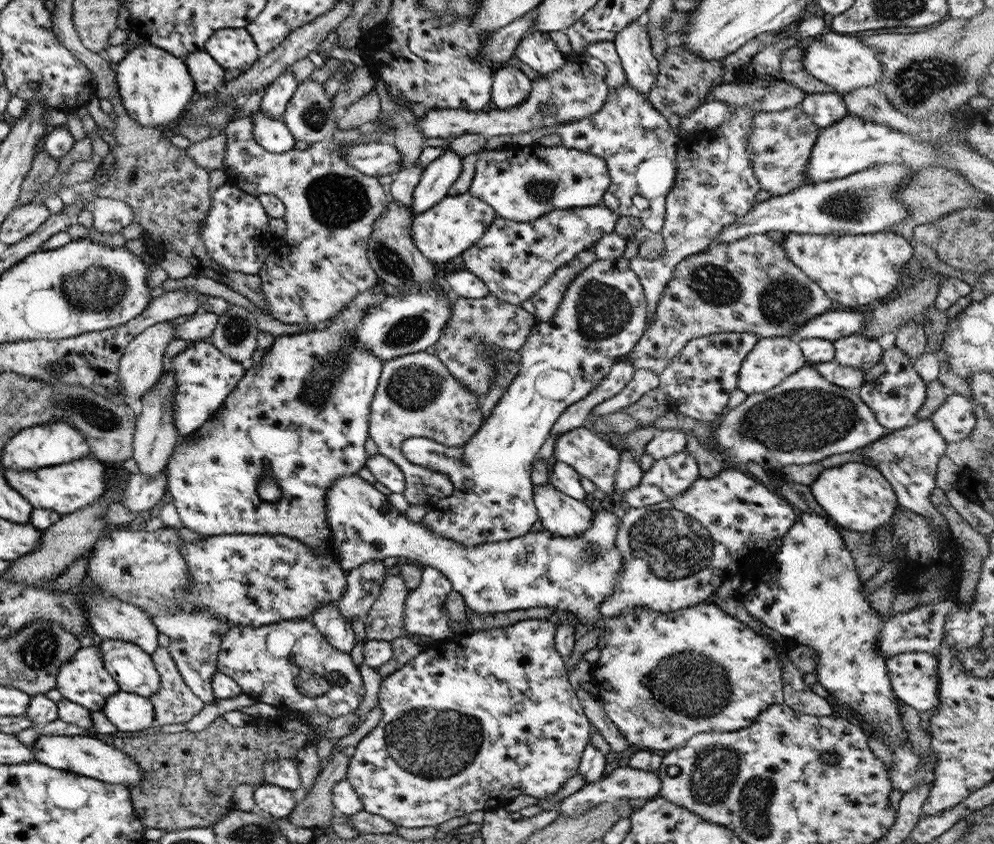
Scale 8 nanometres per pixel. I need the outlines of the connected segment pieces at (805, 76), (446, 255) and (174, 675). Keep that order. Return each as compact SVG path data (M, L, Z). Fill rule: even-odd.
M803 45L789 48L785 52L782 52L780 56L779 70L778 74L775 76L777 79L784 80L797 88L803 90L803 94L813 94L813 93L823 93L823 92L832 92L831 86L813 78L809 73L804 71L802 65L803 58Z
M465 191L457 196L446 196L431 208L413 215L410 220L411 239L413 239L415 249L428 261L447 262L459 256L460 252L469 246L473 246L495 217L497 216L494 210L488 204Z
M158 648L151 654L150 660L154 664L155 670L159 675L159 688L148 696L149 702L153 706L154 726L165 726L169 724L183 725L198 714L205 704L189 690L189 687L183 682L176 664L173 663L171 656L168 654L169 649Z

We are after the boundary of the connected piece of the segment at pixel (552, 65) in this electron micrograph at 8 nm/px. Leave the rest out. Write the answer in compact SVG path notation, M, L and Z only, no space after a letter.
M533 30L525 38L519 39L514 56L539 75L559 69L567 62L547 33Z

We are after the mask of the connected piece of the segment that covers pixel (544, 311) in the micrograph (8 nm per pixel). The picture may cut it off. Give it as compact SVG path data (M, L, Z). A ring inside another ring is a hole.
M591 250L581 251L569 262L560 266L547 280L528 298L534 304L534 317L538 322L553 318L557 305L561 302L562 294L586 266L598 260Z

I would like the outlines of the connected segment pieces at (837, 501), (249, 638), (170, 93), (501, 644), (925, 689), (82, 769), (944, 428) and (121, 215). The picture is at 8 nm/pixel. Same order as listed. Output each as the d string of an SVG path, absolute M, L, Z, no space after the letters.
M847 462L824 468L809 484L815 502L824 513L845 530L873 533L896 512L896 496L886 478L875 468L861 462Z
M305 618L257 628L229 628L225 635L221 635L216 670L232 678L241 693L256 702L265 702L292 714L318 713L333 719L353 713L364 697L364 684L358 666L351 662L350 654L330 646L310 620Z
M140 39L121 60L113 66L119 100L129 118L143 127L167 125L185 110L190 99L195 96L191 75L180 58L165 52L150 41Z
M540 619L515 622L505 628L489 628L466 634L453 633L449 638L431 641L422 646L420 651L416 650L415 658L411 658L399 670L382 677L377 695L377 706L382 711L382 718L373 730L357 742L346 770L345 779L359 797L362 810L405 828L436 827L449 818L466 817L478 810L493 811L503 808L519 794L545 798L558 792L564 782L578 772L581 753L589 743L590 725L578 703L577 695L569 685L564 661L555 651L554 632L553 619Z
M907 652L885 659L889 682L897 699L919 712L921 716L932 712L938 703L938 658L925 652Z
M38 734L30 749L35 761L51 768L94 778L101 782L120 784L127 788L135 786L140 781L140 768L125 753L111 746L106 739L99 735L59 736Z
M946 391L943 403L933 411L931 419L937 432L947 442L959 442L974 429L976 416L974 405L968 398Z
M95 197L89 204L91 226L99 234L119 234L132 222L131 207L122 200Z

